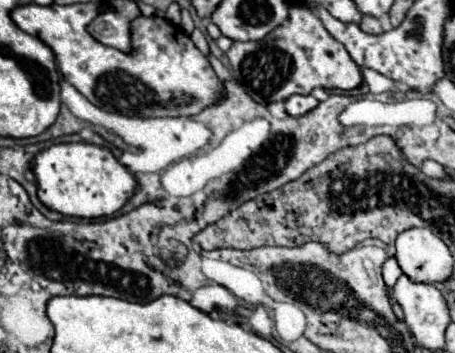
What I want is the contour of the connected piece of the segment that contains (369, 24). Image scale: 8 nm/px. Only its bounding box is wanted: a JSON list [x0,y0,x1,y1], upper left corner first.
[360,16,382,34]

